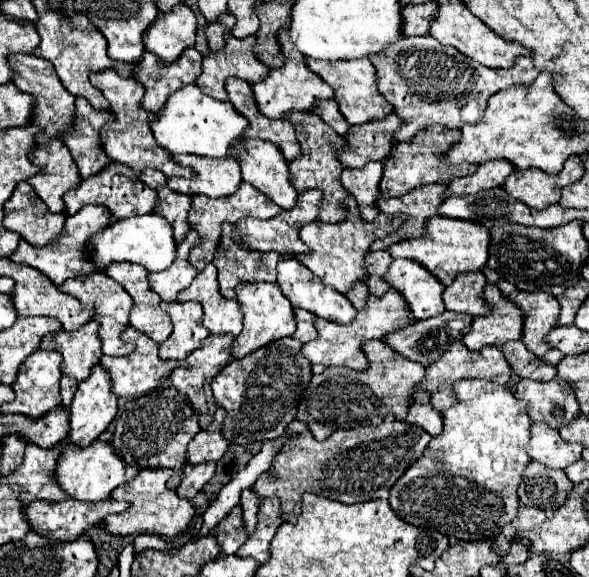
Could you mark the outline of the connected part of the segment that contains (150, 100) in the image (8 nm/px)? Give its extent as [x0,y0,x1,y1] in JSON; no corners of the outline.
[135,48,203,112]

